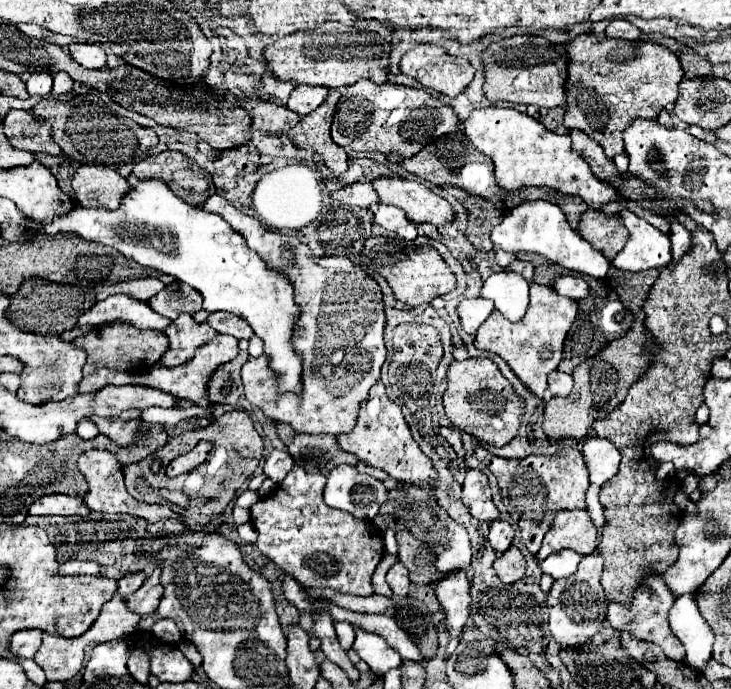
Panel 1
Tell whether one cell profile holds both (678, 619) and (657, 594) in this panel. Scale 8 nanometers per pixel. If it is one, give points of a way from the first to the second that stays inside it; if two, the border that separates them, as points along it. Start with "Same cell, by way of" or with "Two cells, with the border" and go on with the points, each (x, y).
Two cells, with the border (676, 597), (675, 603), (669, 610), (668, 621), (673, 634), (684, 646), (686, 652), (684, 661)

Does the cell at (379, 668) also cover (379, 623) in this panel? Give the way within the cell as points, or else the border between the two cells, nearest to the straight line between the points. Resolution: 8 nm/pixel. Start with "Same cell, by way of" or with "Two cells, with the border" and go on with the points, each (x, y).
Two cells, with the border (354, 627), (361, 627), (363, 630), (368, 630), (369, 632), (382, 636), (387, 641), (387, 644), (390, 644), (397, 652), (399, 652), (402, 659)

